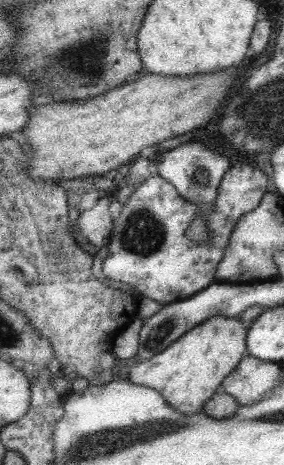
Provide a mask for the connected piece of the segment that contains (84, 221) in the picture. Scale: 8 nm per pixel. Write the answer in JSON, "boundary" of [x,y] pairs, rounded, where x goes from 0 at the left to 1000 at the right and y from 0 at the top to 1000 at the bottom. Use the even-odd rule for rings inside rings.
{"boundary":[[[359,424],[317,449],[285,454],[271,471],[268,484],[289,508],[342,533],[356,533],[391,510],[401,454],[387,439],[373,424]]]}

